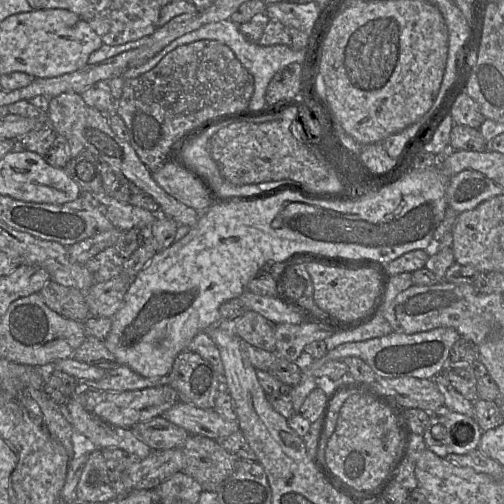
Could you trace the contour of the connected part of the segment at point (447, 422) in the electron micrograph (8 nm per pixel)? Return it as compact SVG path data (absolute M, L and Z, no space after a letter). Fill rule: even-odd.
M445 405L430 413L423 433L427 449L441 458L478 449L483 431L474 417L454 412Z

